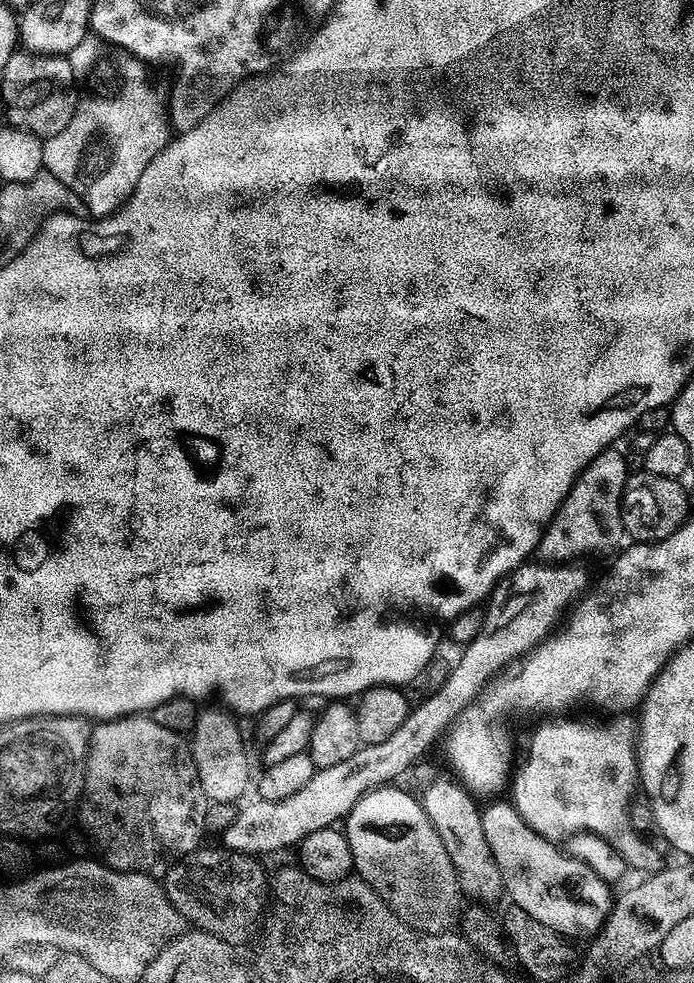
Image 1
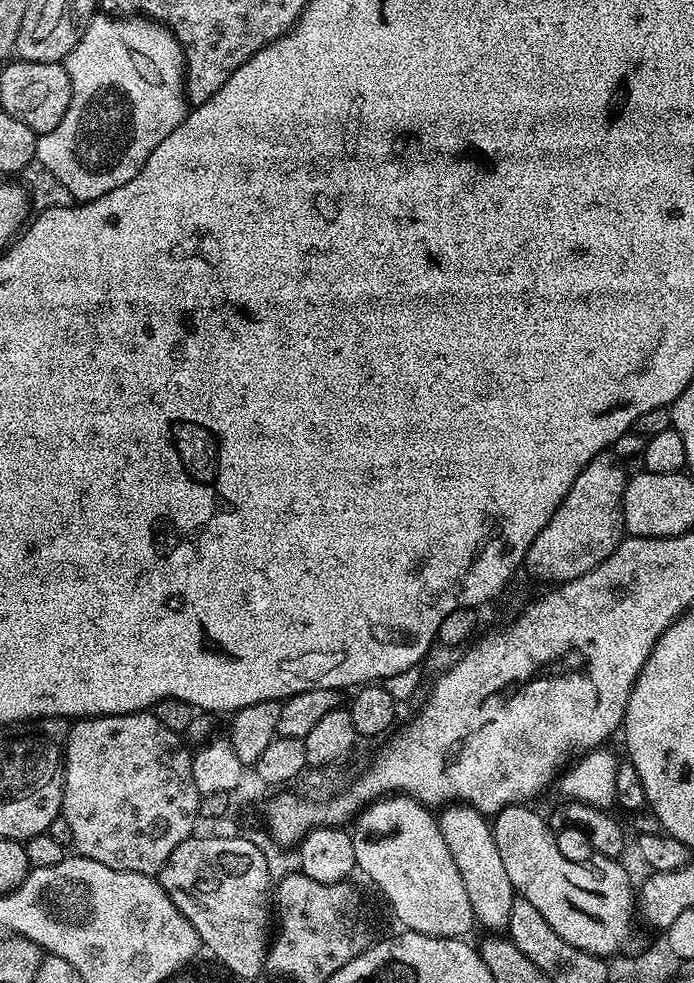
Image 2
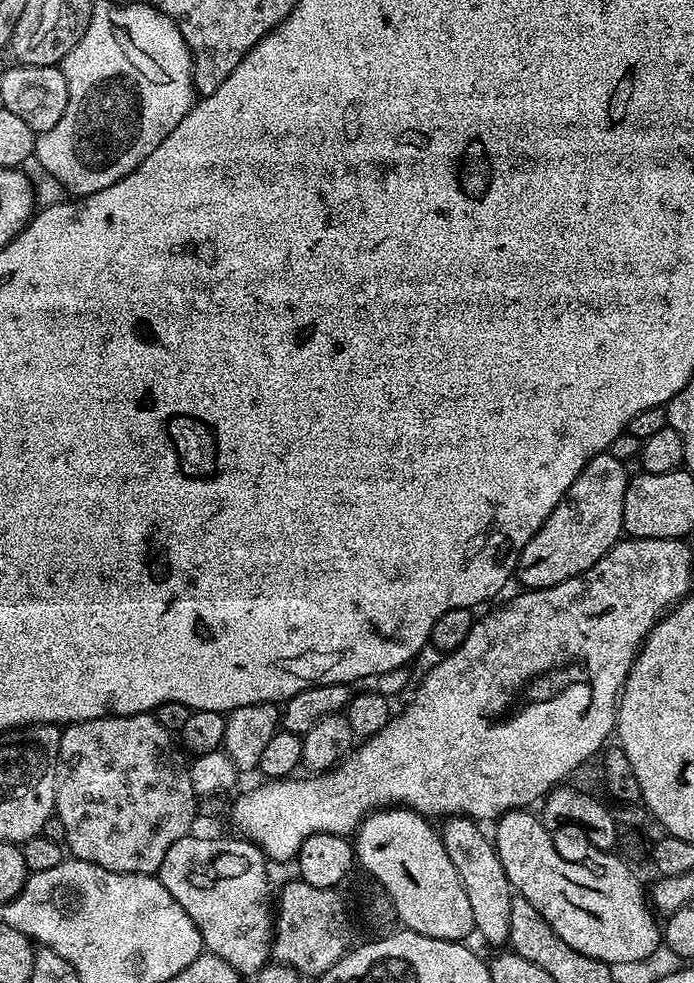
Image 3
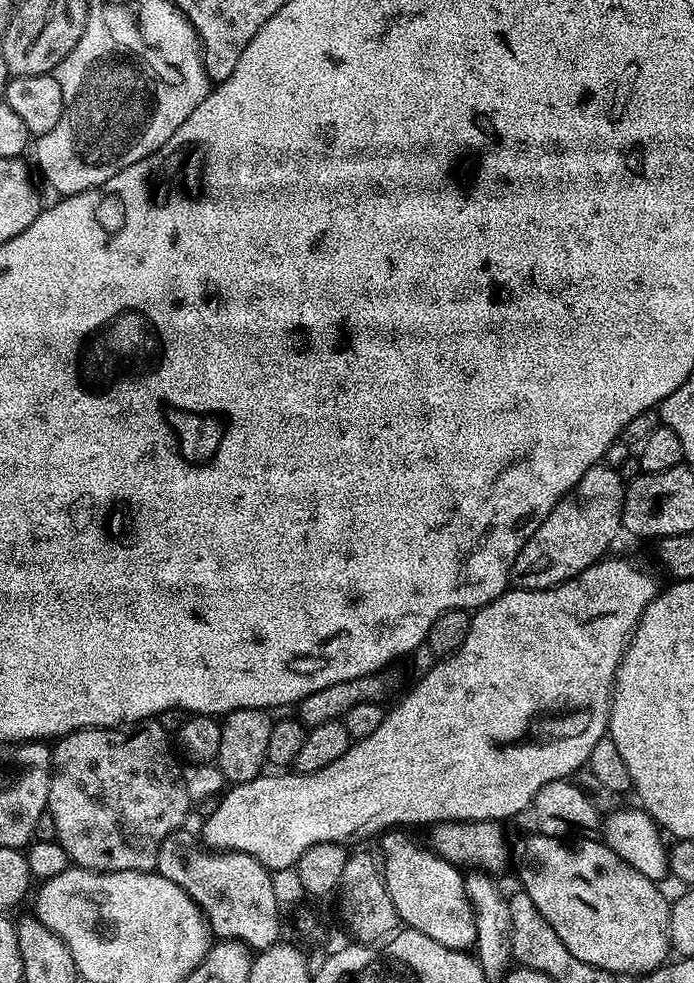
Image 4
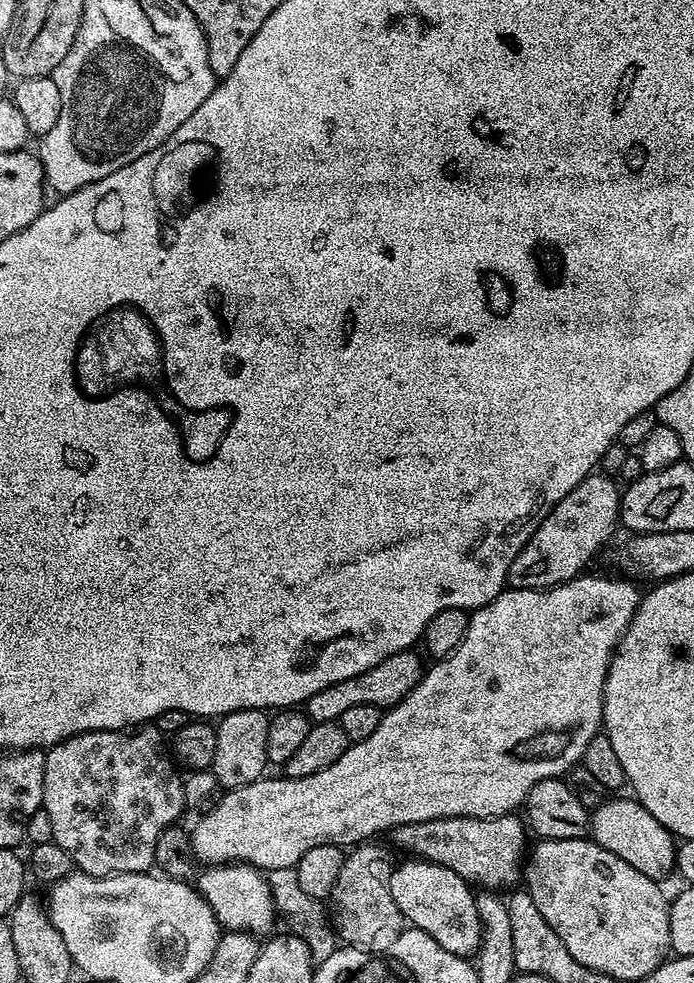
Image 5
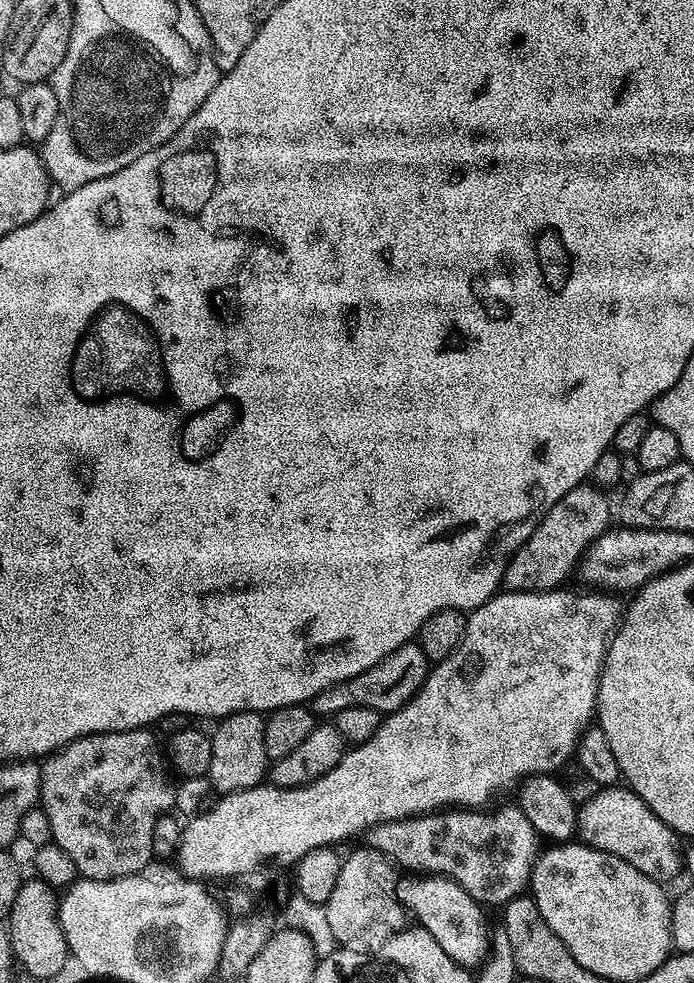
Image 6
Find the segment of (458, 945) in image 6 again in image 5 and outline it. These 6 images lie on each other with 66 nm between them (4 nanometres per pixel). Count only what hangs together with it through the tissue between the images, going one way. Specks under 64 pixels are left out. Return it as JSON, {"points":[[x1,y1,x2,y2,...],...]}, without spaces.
{"points":[[419,858,405,861,405,864,393,867,389,880,390,892,405,921,411,927,421,928,430,934,438,946,455,956,471,957,479,949,482,925,476,909,476,896,468,881,446,866,429,864,427,860]]}

